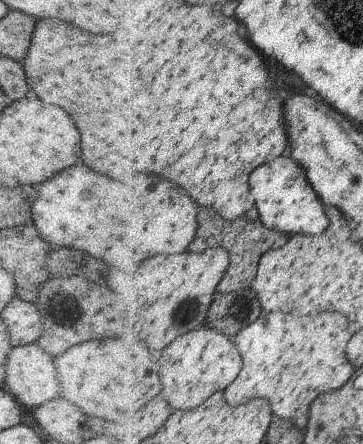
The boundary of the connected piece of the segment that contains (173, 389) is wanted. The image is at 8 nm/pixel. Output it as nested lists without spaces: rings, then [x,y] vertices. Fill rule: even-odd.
[[[206,326],[178,337],[160,354],[160,364],[164,377],[161,409],[192,410],[237,381],[244,368],[244,357],[234,339]]]

